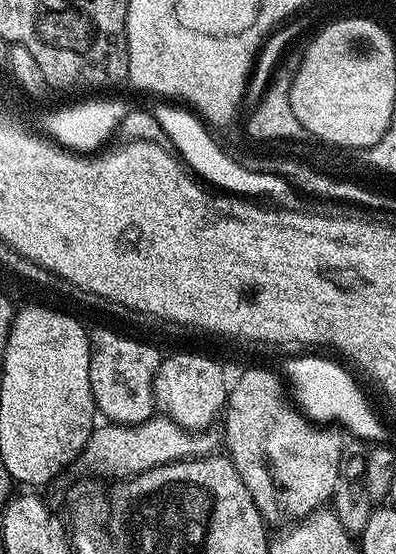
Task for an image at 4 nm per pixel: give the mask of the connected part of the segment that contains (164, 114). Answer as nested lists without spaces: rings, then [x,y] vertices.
[[[175,103],[159,104],[163,105],[159,105],[157,107],[154,106],[153,109],[155,117],[158,123],[160,123],[161,127],[164,129],[165,135],[167,135],[168,139],[172,141],[172,150],[174,150],[174,152],[177,154],[178,160],[182,162],[182,164],[186,166],[186,168],[190,170],[190,172],[194,174],[196,178],[202,179],[208,186],[216,185],[216,187],[211,187],[214,187],[219,191],[226,191],[231,195],[242,195],[247,199],[263,199],[259,197],[268,197],[268,199],[271,200],[268,202],[271,203],[290,202],[287,200],[290,199],[291,195],[293,196],[293,188],[286,178],[280,177],[275,172],[264,171],[262,168],[260,168],[260,170],[246,169],[241,162],[234,161],[234,159],[231,158],[230,155],[227,154],[226,151],[223,150],[213,138],[211,138],[212,130],[208,128],[208,126],[204,124],[204,122],[200,120],[200,118],[196,116],[196,114],[192,112],[190,108],[180,107]]]

